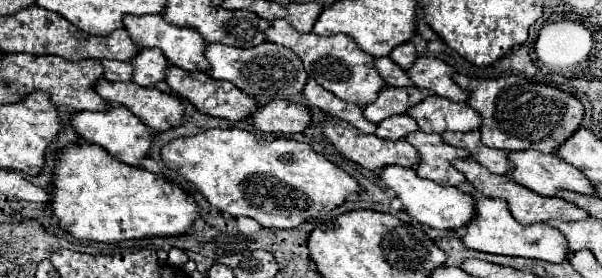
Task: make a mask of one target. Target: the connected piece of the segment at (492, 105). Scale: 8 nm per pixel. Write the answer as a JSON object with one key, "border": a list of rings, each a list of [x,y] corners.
{"border":[[[453,75],[453,81],[467,91],[467,105],[481,115],[481,141],[503,151],[535,149],[553,153],[561,141],[571,137],[583,119],[583,104],[569,93],[544,83],[527,81],[519,75],[499,79],[471,79]]]}

